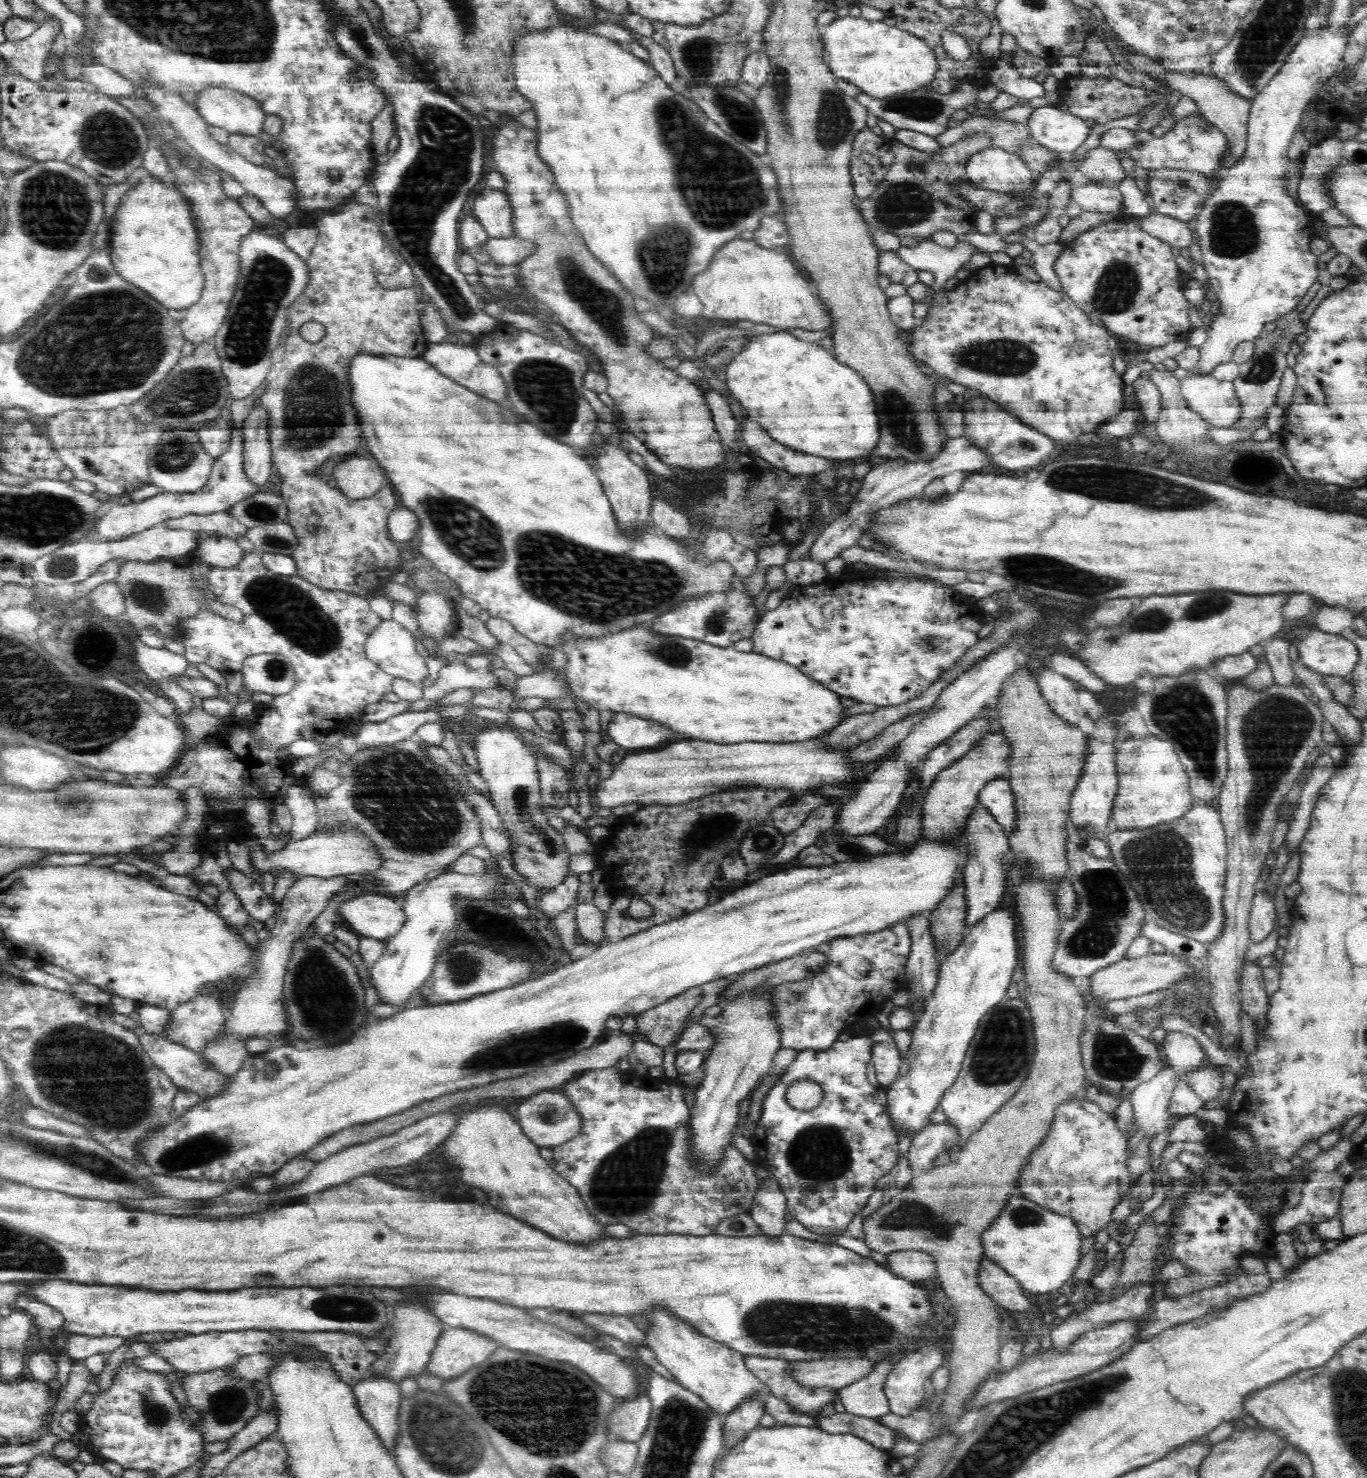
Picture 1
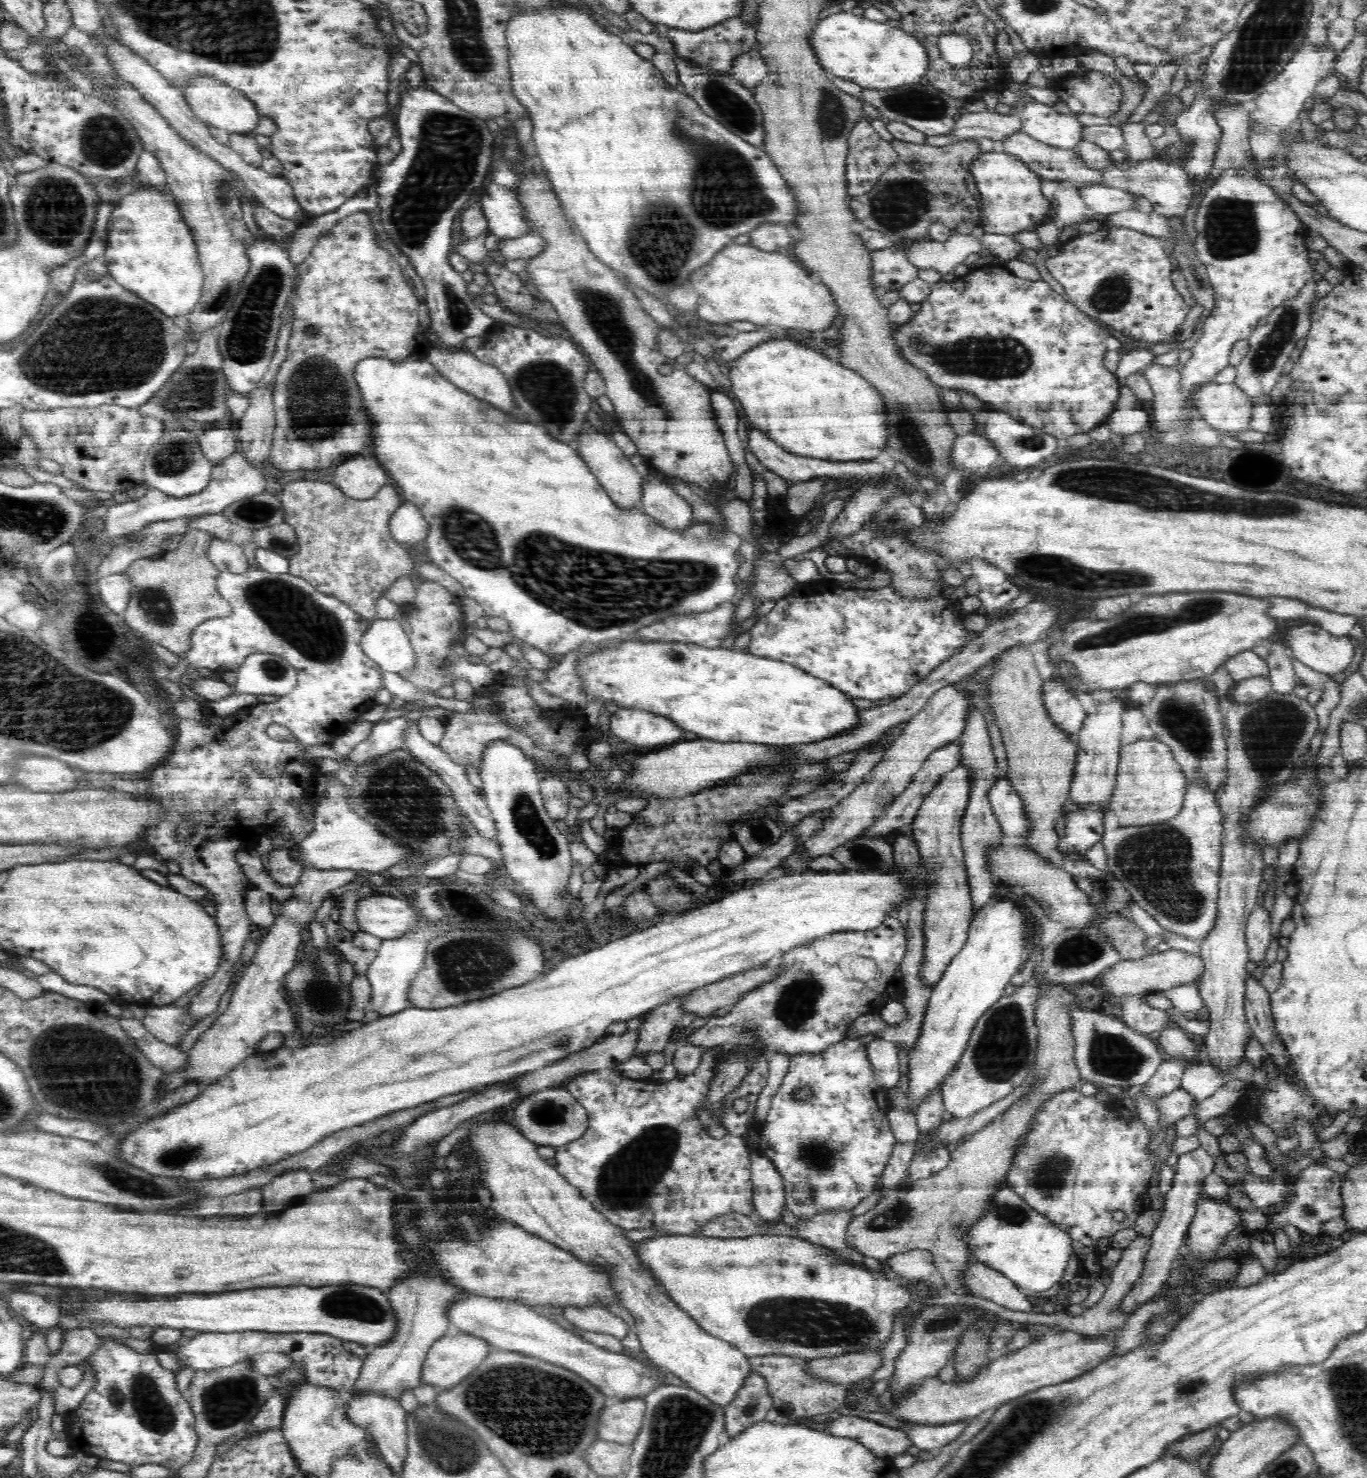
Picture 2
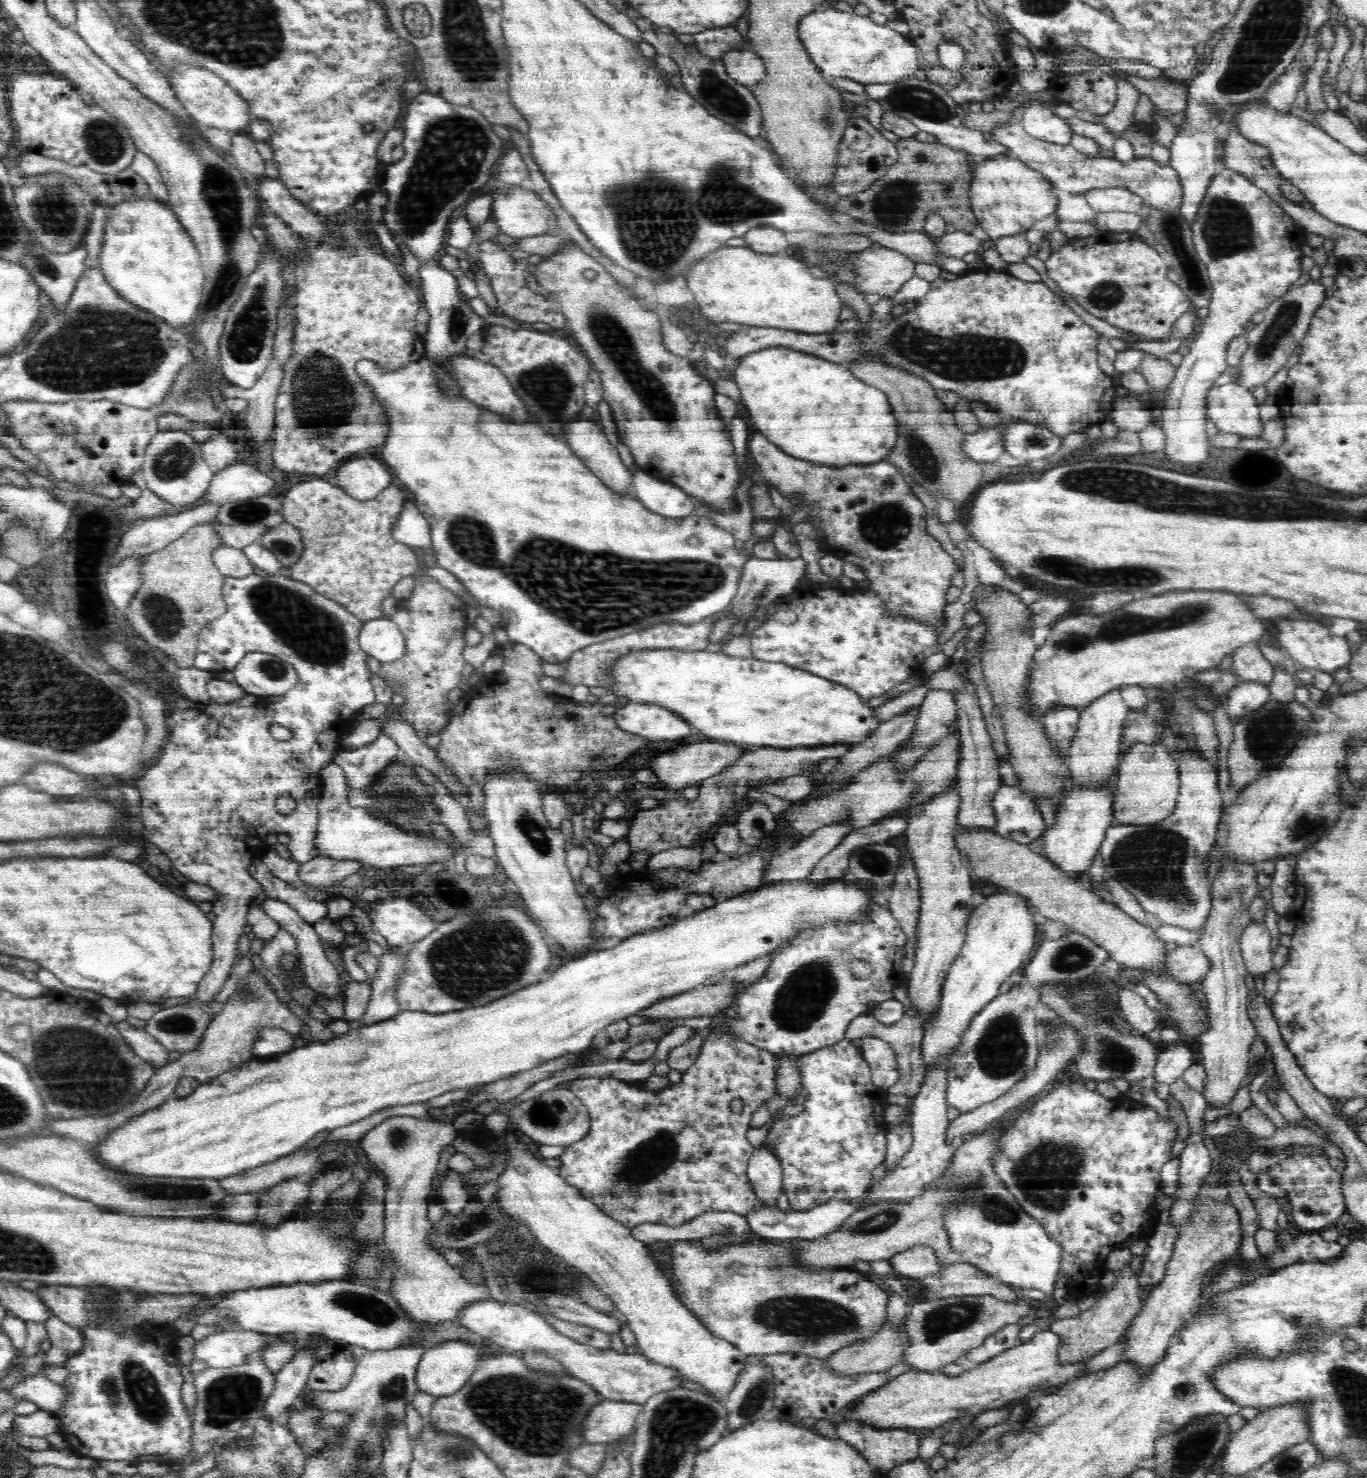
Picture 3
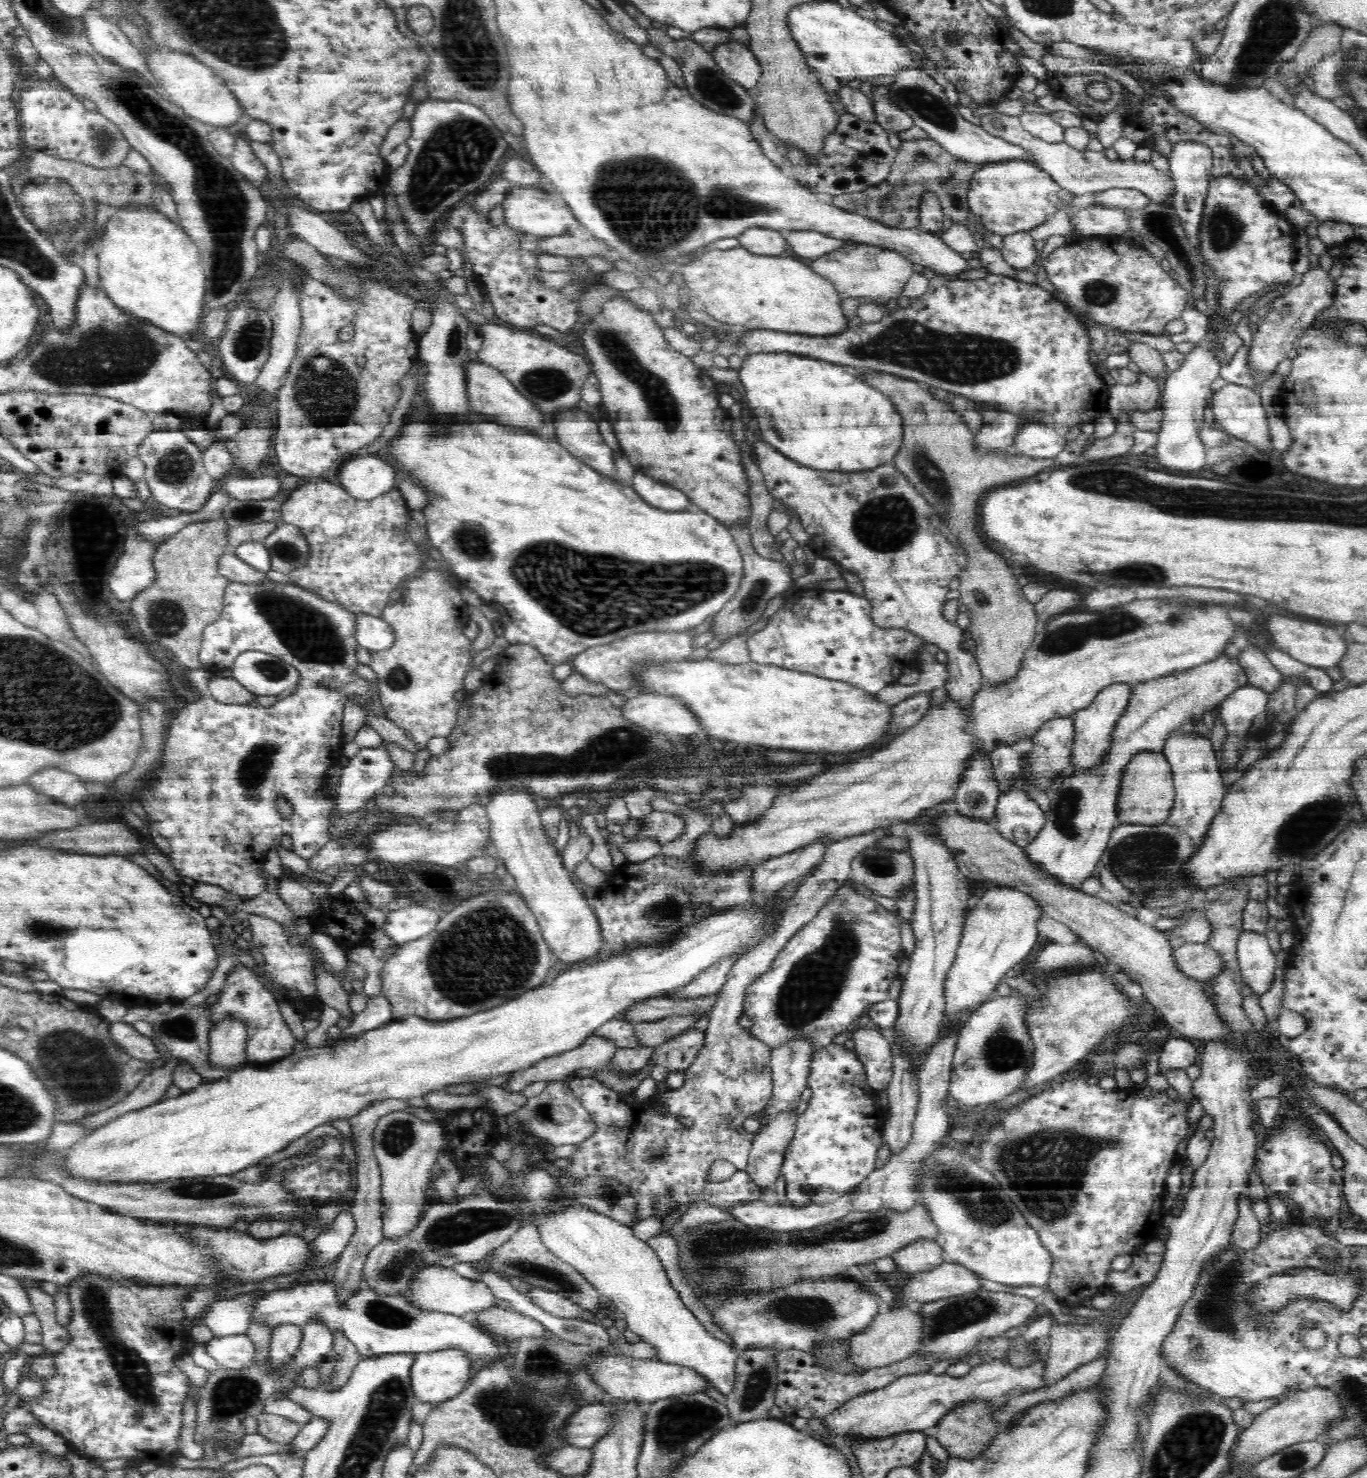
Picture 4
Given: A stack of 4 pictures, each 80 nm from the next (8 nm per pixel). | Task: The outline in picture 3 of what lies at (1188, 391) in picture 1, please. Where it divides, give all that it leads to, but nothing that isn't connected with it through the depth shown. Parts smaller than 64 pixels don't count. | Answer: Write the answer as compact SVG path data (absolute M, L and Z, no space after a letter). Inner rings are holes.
M1230 382L1214 385L1207 394L1207 418L1222 432L1261 438L1263 425L1258 412L1258 400L1252 391Z

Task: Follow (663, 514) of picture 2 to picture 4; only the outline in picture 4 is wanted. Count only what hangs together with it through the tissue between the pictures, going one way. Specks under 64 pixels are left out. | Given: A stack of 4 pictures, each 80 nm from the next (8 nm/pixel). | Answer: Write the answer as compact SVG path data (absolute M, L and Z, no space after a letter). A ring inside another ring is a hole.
M636 473L633 488L640 497L644 498L652 507L677 512L677 510L694 510L689 503L688 496L676 488L669 487L660 481L653 480L642 473Z

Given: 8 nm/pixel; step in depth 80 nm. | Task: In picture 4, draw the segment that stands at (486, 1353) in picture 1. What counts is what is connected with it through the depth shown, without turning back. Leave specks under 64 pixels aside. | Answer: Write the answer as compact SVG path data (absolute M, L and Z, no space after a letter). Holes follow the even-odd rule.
M458 1350L427 1352L414 1355L412 1368L409 1369L409 1382L417 1402L428 1403L436 1406L448 1402L459 1395L470 1380L472 1363L465 1354Z

